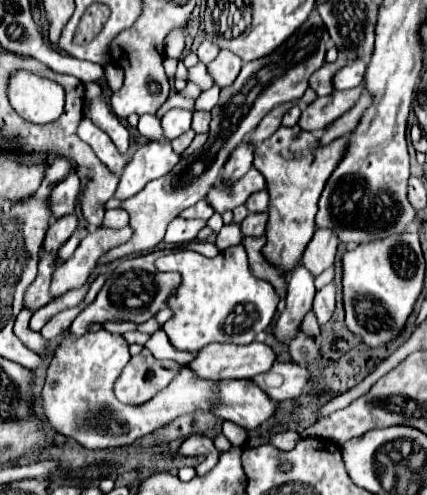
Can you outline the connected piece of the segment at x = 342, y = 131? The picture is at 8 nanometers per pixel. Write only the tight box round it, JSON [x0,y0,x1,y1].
[319,94,371,146]

